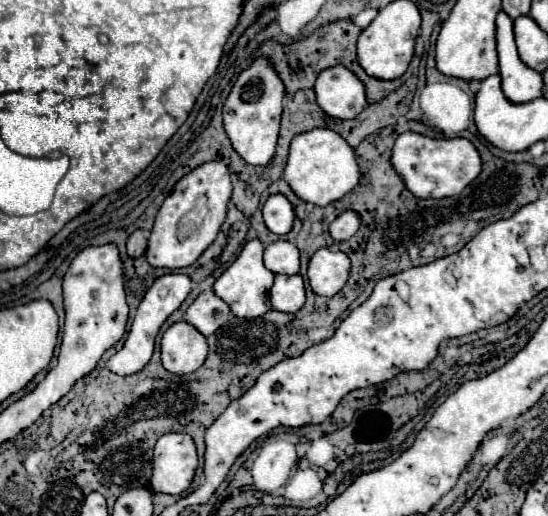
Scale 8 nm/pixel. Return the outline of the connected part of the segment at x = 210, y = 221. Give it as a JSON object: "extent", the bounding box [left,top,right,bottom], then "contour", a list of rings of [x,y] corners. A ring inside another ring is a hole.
{"extent":[146,160,232,270],"contour":[[[218,160],[202,164],[202,166],[194,168],[190,174],[186,174],[182,180],[178,180],[172,194],[164,200],[164,204],[158,210],[154,228],[152,228],[150,238],[148,238],[148,250],[146,250],[148,262],[152,266],[156,266],[156,268],[170,268],[170,270],[186,268],[192,262],[196,262],[200,258],[200,254],[218,236],[218,232],[220,232],[220,228],[224,224],[224,218],[226,218],[226,206],[228,206],[230,196],[232,196],[230,172],[228,172],[228,166],[224,162],[218,162]],[[198,196],[208,198],[208,214],[204,216],[204,234],[196,234],[196,236],[190,234],[188,236],[188,232],[186,232],[186,238],[182,238],[182,234],[178,234],[180,230],[176,230],[178,222],[186,212],[190,212],[196,206]]]}

